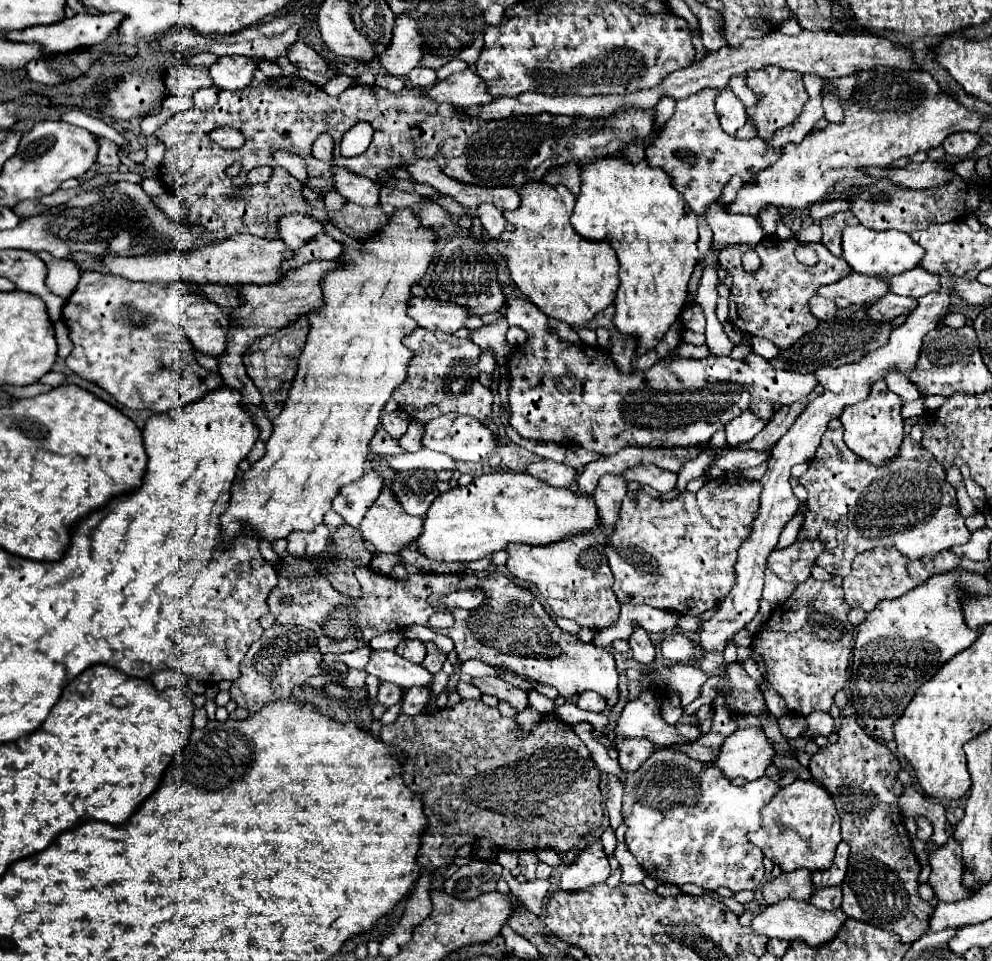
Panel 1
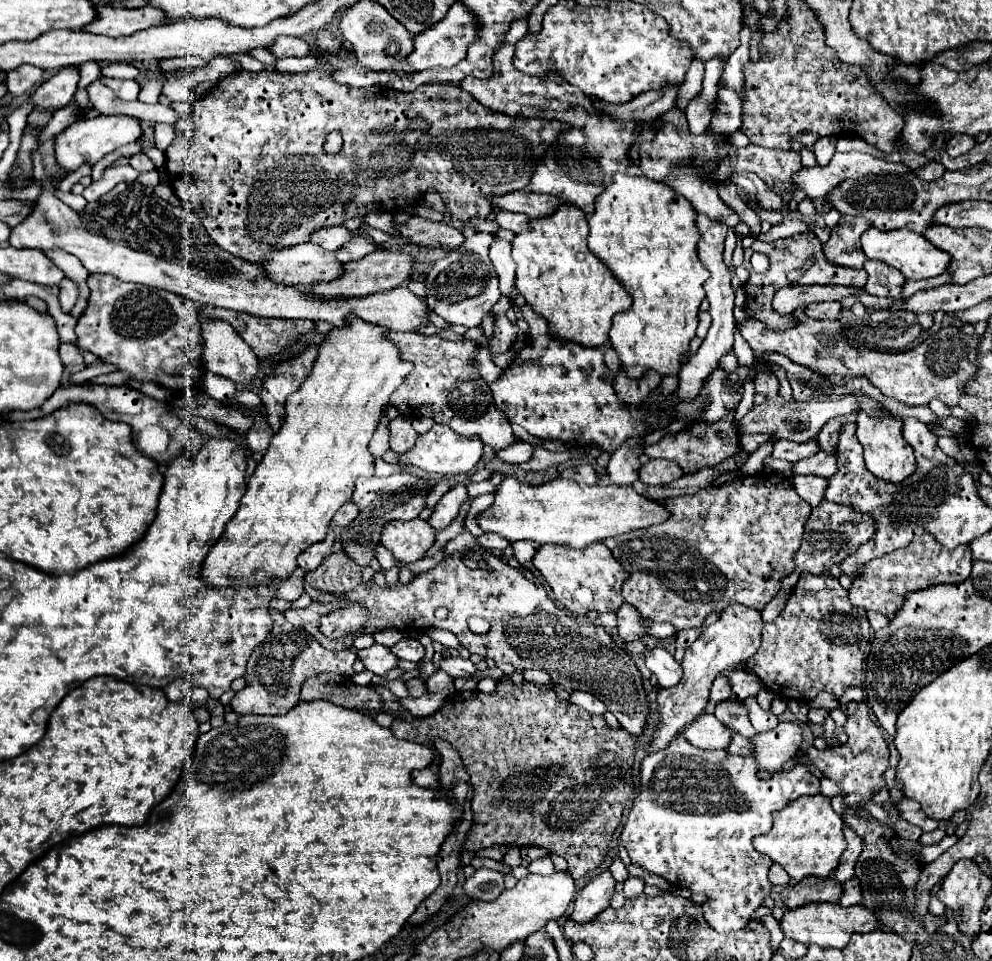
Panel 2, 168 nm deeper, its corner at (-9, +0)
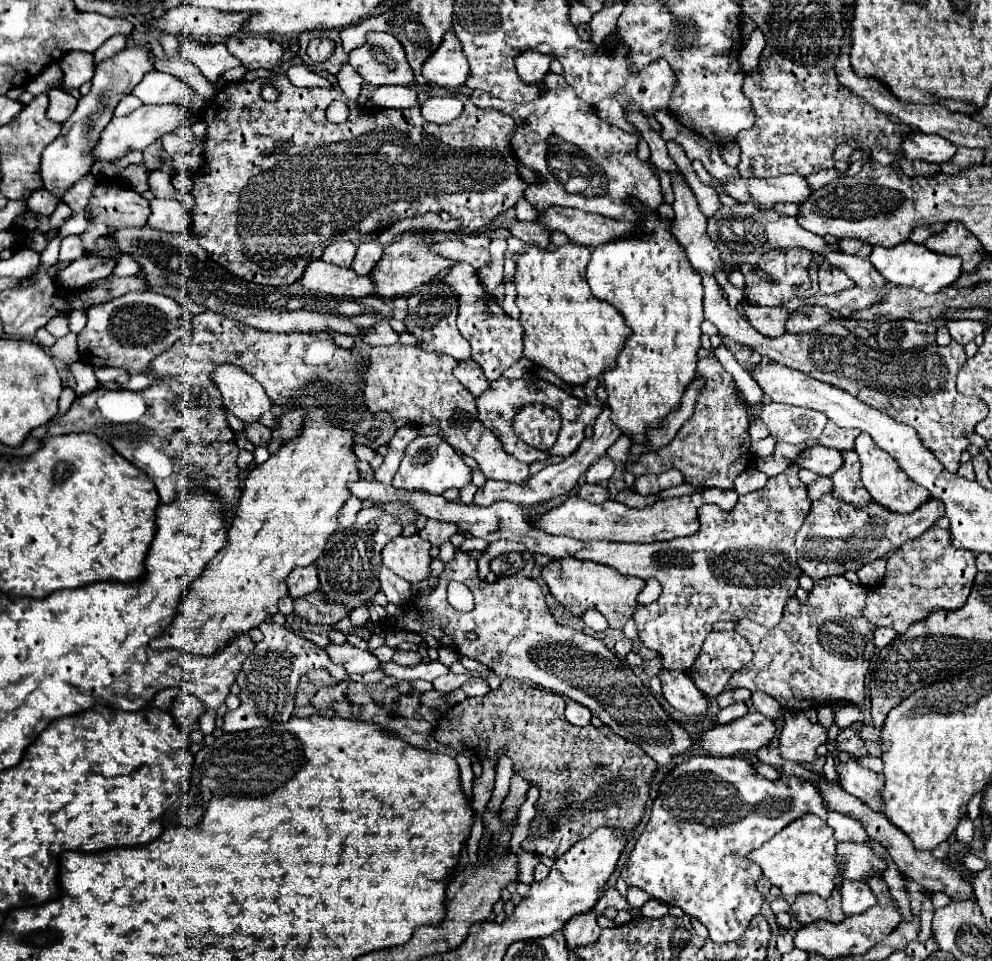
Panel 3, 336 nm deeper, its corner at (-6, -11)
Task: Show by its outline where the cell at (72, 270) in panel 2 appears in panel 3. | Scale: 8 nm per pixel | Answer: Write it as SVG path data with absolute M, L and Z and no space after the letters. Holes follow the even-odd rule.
M68 333L62 339L58 339L52 347L50 347L52 355L62 359L66 365L78 361L78 349L76 349L76 333Z

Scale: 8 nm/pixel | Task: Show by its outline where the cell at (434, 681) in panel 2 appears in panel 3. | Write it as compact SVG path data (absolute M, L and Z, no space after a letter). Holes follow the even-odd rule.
M448 673L448 675L442 675L442 677L434 679L432 685L434 685L434 689L440 691L440 693L450 693L450 691L458 689L458 687L460 687L464 681L468 681L468 679L470 679L470 675L454 675L454 673Z

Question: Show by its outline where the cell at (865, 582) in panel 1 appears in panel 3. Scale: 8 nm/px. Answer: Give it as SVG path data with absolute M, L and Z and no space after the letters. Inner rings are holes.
M932 527L918 539L904 543L888 559L888 571L882 583L868 591L864 617L876 627L890 627L898 633L904 633L910 623L924 619L934 609L962 607L976 575L976 557L972 551L954 549L948 539L948 531Z

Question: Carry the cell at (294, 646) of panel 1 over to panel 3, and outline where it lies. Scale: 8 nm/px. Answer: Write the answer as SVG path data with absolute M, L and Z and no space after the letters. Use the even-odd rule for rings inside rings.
M262 623L264 639L256 645L252 655L244 661L236 683L240 685L240 707L224 715L224 731L248 731L254 727L268 727L270 723L286 723L294 711L296 687L302 675L314 669L328 671L336 681L348 679L344 667L334 665L326 651L312 641L288 631L278 623Z

